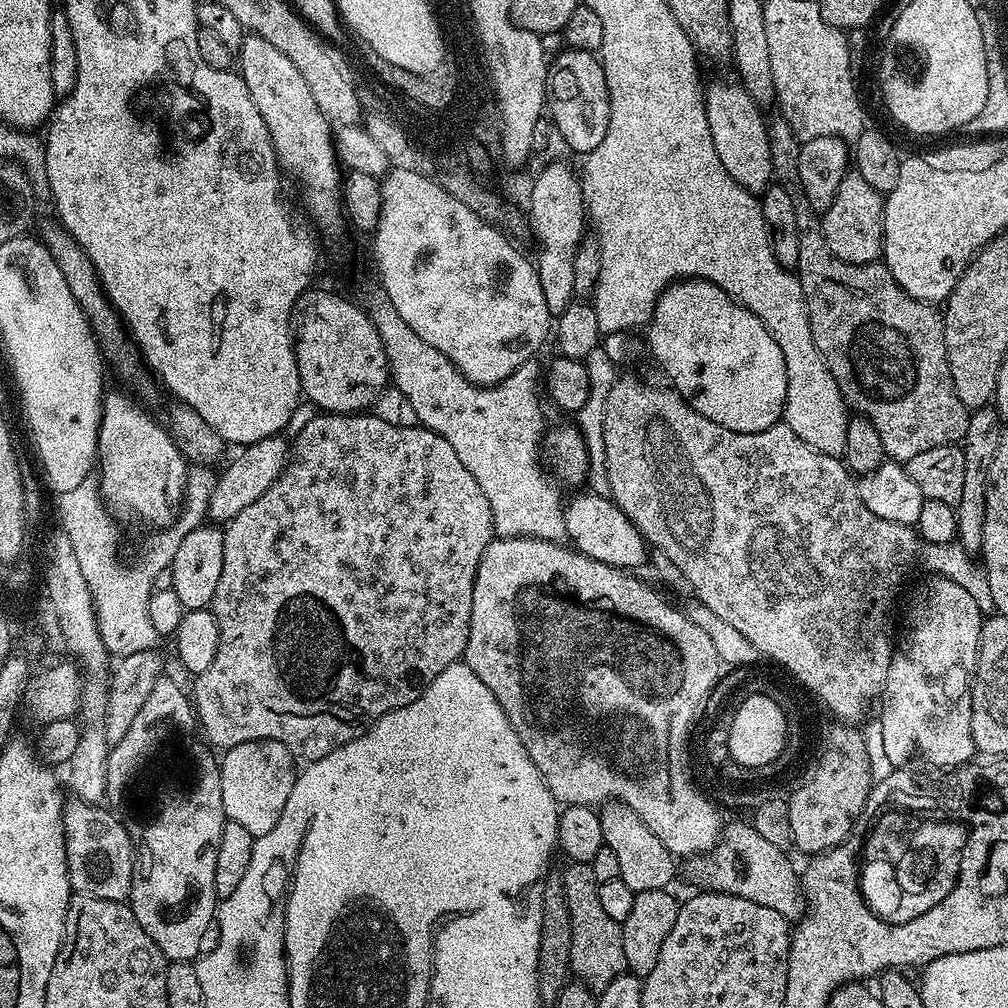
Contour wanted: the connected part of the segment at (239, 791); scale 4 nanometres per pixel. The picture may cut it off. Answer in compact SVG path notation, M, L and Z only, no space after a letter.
M255 740L229 748L223 756L224 760L221 759L219 765L225 817L250 830L253 838L274 830L274 826L278 826L278 818L282 818L282 806L286 806L286 798L290 798L290 790L298 775L297 761L292 752L282 746L282 742Z

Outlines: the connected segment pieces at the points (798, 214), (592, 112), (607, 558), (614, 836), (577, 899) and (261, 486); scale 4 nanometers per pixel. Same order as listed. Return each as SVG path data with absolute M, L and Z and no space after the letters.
M776 114L773 120L771 117L767 125L772 175L775 183L790 194L790 202L794 202L794 222L800 235L798 262L794 271L800 278L814 346L818 346L830 374L838 382L845 405L855 415L866 417L870 426L878 430L885 453L893 461L906 462L914 458L914 454L922 454L922 450L934 450L934 446L960 444L966 434L970 410L962 398L958 398L952 385L944 345L944 318L937 305L910 298L910 294L894 282L883 262L847 264L828 249L822 231L821 213L810 206L802 190L802 178L798 178L798 154L802 141L794 134L783 114Z
M564 50L557 60L553 59L548 65L548 99L547 111L550 113L551 123L560 131L560 136L579 154L592 152L606 134L608 129L608 87L606 78L600 66L599 59L591 52L577 52Z
M586 492L565 505L564 520L569 541L584 556L624 571L638 570L636 568L647 563L650 554L647 541L611 497Z
M609 802L599 809L599 813L604 847L614 850L618 858L620 880L635 893L668 888L676 872L677 861L668 853L666 846L662 846L658 834L654 834L654 830L650 830L650 826L646 826L646 822L642 822L642 818L625 804Z
M569 863L567 867L568 869L563 869L562 875L564 878L564 897L572 927L572 967L570 972L579 983L599 994L604 992L606 986L610 986L610 982L614 982L614 978L621 975L626 968L624 951L622 950L622 934L620 933L621 924L614 922L614 918L609 918L604 912L600 899L598 899L598 884L594 878L591 864Z
M283 435L267 436L256 444L249 444L239 449L240 457L225 470L221 476L215 477L212 485L212 494L208 498L207 515L221 522L233 520L250 502L258 502L274 482L278 482L280 475L284 473L284 467L288 464L290 444Z

